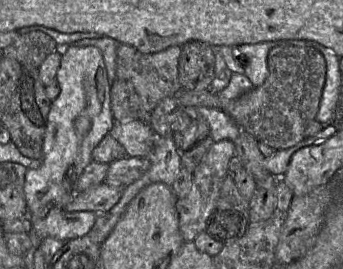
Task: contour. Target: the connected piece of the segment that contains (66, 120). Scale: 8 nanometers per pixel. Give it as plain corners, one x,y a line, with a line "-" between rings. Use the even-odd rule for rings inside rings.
70,45
62,49
61,65
56,74
60,85
59,96
52,101
44,137
44,159
42,165
28,169
25,175
24,193
32,233
40,238
52,237
62,241
85,236
93,227
97,213
91,211
67,212
65,205
77,193
77,182
92,160
92,152
115,124
111,109
111,86
101,51
95,46

